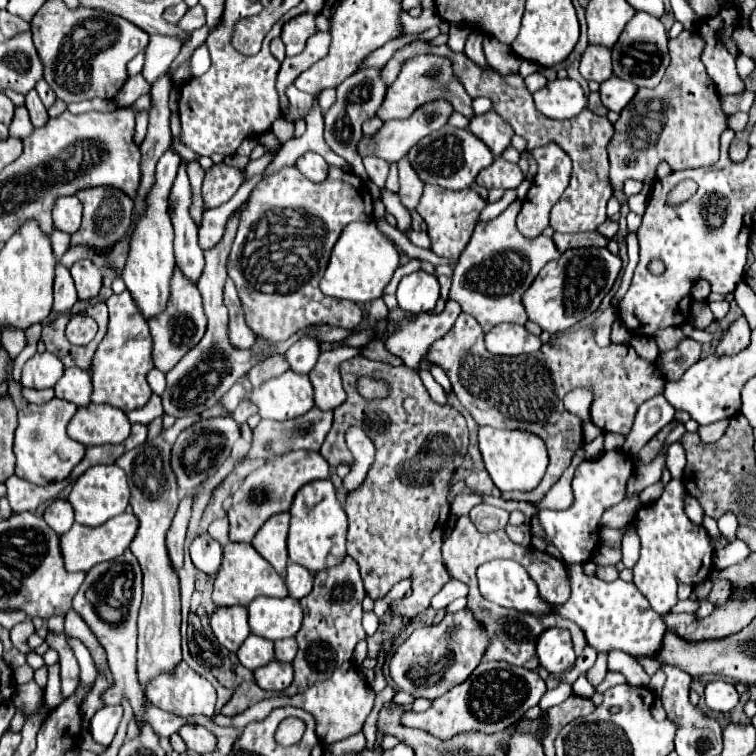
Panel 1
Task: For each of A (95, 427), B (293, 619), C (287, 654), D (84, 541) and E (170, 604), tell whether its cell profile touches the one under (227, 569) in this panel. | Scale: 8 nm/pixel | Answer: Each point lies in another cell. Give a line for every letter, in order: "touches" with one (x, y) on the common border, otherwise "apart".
A: apart
B: touches (267, 596)
C: apart
D: apart
E: apart

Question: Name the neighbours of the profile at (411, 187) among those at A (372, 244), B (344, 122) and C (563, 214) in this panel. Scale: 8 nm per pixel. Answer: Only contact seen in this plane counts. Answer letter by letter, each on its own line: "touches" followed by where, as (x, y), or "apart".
A: apart
B: apart
C: apart

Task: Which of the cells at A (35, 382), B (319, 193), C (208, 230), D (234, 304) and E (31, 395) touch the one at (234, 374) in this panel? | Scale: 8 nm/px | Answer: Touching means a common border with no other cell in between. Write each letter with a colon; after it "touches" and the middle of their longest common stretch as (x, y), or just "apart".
A: apart
B: touches (234, 238)
C: touches (224, 226)
D: touches (228, 320)
E: apart

